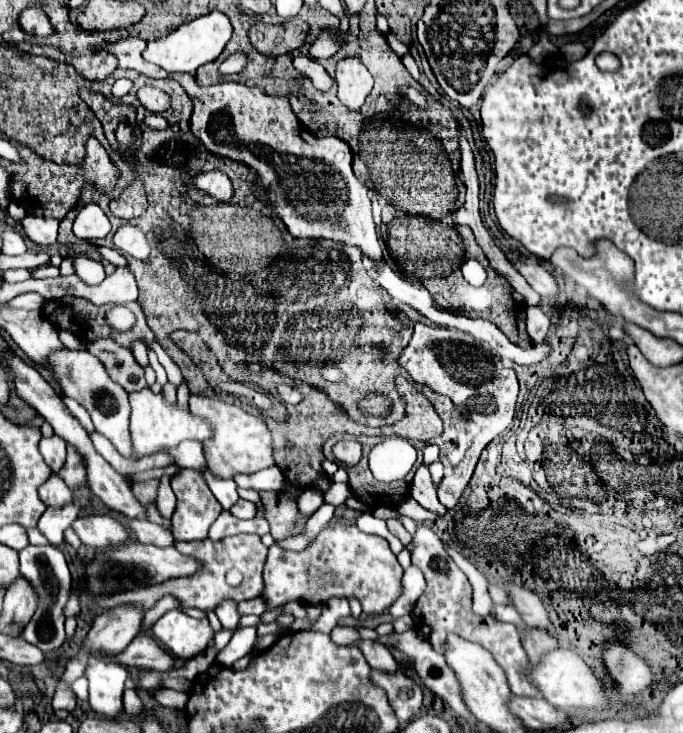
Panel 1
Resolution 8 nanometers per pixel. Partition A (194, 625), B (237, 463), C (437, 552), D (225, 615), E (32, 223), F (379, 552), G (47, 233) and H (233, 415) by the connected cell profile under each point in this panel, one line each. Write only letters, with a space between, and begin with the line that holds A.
A
B H
C
D
E G
F

